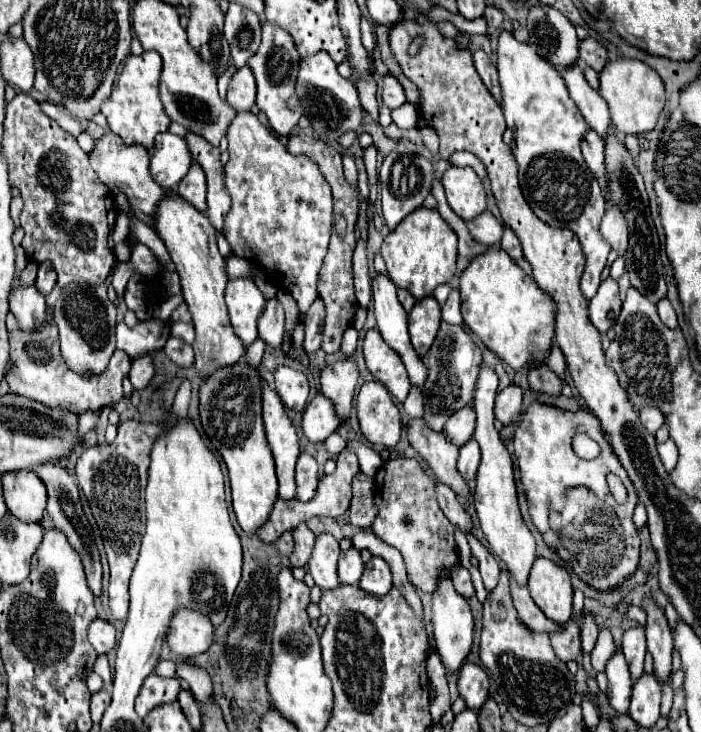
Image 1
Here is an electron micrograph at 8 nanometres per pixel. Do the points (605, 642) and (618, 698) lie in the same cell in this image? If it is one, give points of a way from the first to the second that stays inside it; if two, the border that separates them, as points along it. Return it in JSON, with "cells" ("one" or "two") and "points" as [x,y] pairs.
{"cells":"two","points":[[605,671],[606,663],[610,660],[610,657],[613,656],[615,650],[617,649]]}

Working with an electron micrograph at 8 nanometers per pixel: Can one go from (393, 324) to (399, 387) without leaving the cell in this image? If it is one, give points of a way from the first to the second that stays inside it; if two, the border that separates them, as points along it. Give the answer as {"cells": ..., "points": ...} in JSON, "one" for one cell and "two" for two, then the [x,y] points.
{"cells":"two","points":[[377,327],[385,342],[388,342],[391,348],[394,348],[401,357],[412,385]]}

